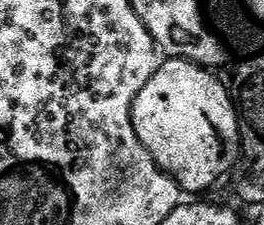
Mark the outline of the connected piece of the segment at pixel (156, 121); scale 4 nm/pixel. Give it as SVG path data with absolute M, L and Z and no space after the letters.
M169 58L166 61L166 64L165 61L158 63L157 72L135 98L133 129L151 158L181 187L182 193L205 192L231 168L231 161L239 148L239 126L233 98L226 81L224 84L210 69L200 68L189 60Z

